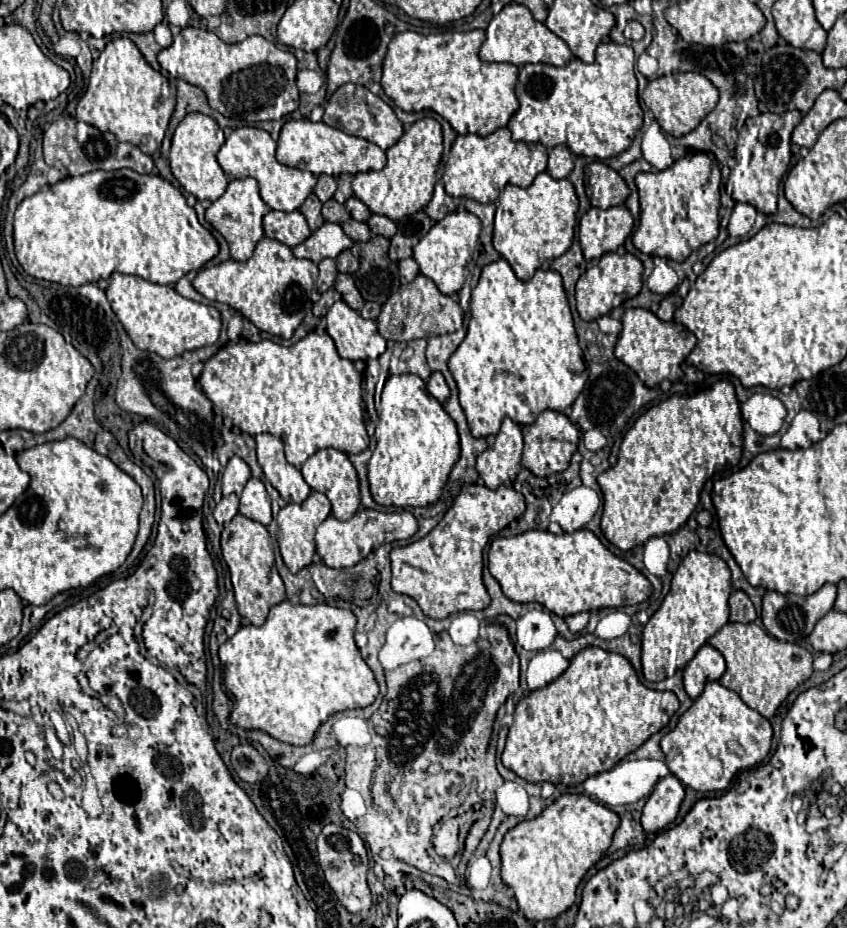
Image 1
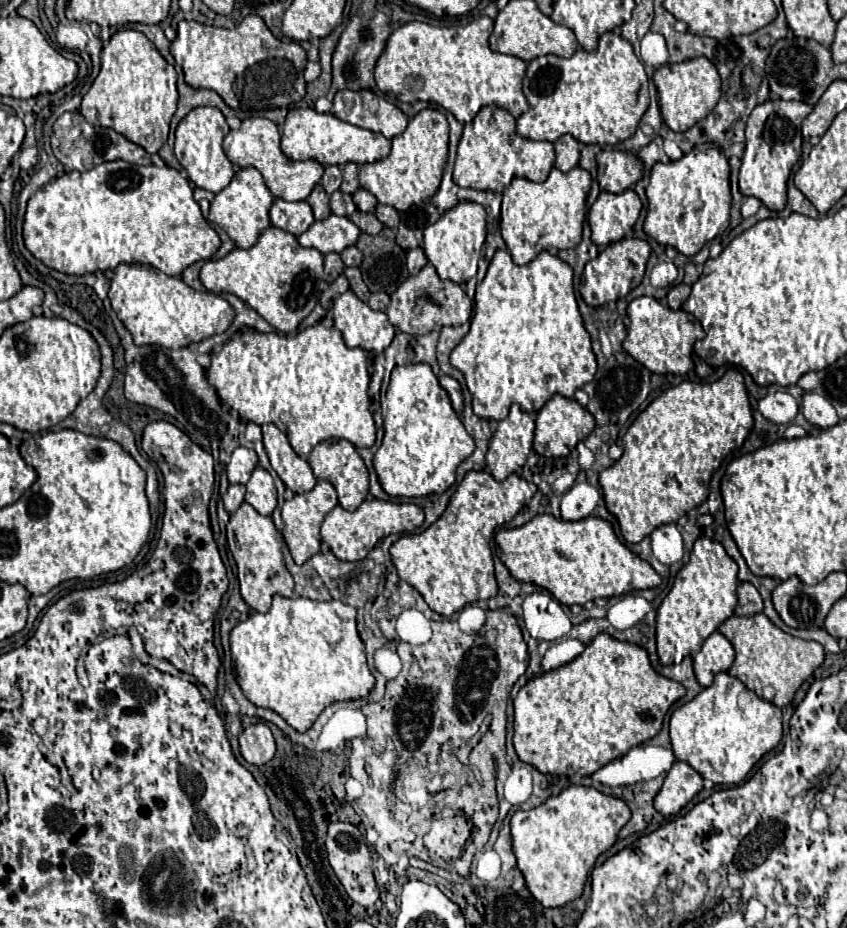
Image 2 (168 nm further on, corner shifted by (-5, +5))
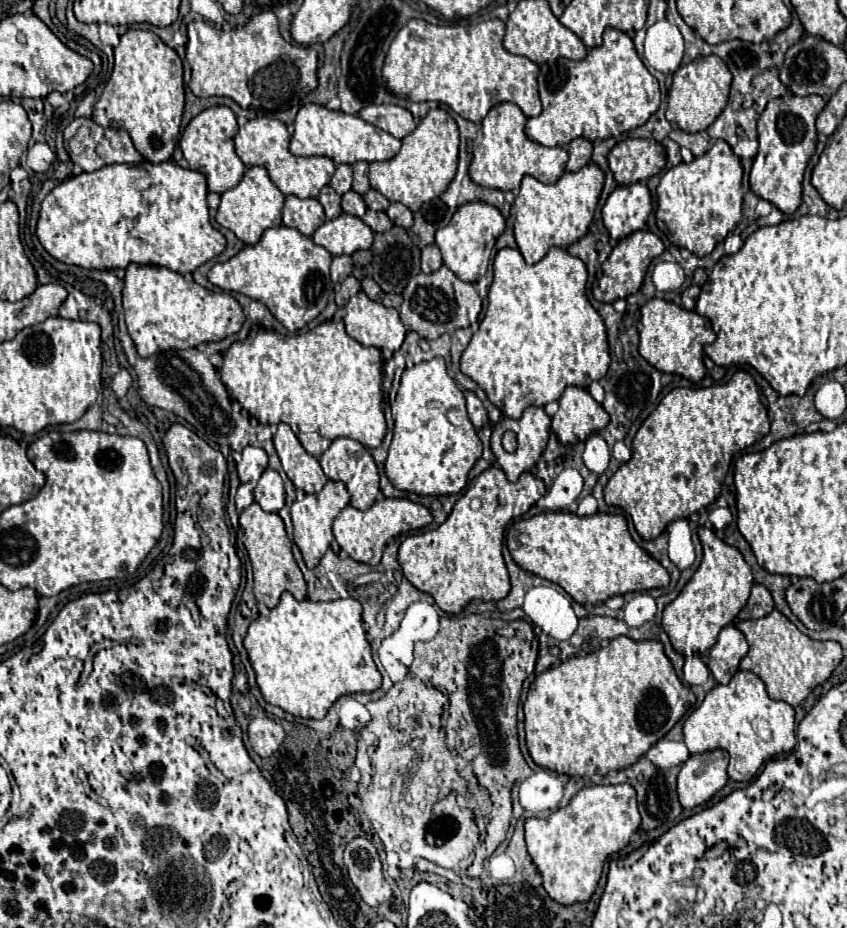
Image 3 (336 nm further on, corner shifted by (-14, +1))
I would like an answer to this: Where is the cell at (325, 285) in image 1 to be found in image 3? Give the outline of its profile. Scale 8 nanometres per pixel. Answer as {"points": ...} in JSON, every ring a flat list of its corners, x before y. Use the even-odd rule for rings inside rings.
{"points":[[336,256,332,260,332,282,342,282,352,274,352,258,350,256]]}

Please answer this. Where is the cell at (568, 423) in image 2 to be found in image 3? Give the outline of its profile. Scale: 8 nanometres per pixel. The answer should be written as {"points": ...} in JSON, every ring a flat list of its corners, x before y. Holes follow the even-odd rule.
{"points":[[568,386,558,402,560,410,552,416,552,432,560,444,576,446,608,424,608,414,586,388]]}

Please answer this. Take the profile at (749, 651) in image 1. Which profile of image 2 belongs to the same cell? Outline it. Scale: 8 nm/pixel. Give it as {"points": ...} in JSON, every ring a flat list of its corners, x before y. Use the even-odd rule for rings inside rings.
{"points":[[763,612,749,618,731,616,719,626,719,632,737,652,733,666,729,668,729,676,739,678,757,696,779,708,793,700,799,686,821,666,825,658,825,650,819,642,807,642,783,632]]}

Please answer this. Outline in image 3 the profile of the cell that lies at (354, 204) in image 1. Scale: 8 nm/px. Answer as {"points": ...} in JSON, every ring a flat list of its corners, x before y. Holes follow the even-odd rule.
{"points":[[368,190,362,198,370,210,382,210,384,212,390,206,390,202,378,190]]}

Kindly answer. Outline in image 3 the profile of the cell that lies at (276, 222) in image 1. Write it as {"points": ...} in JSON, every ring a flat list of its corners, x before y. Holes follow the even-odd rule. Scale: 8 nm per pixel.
{"points":[[288,196,284,202,282,220,284,226,296,228,304,236,312,236,314,230,326,222,326,216,322,204,316,198,302,200,296,196]]}

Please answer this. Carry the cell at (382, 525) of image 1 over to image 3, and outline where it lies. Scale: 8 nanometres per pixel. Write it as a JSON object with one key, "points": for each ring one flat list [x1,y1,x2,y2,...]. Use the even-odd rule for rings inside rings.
{"points":[[384,498,382,502,376,502,368,510,356,510,354,506,346,506,338,518,334,520,334,538,338,546,356,562,364,562,370,566,376,566,382,558,384,546,390,538,396,538,400,534,408,534,412,530,424,528,428,522,432,522,432,514,422,504,414,504,404,498]]}

